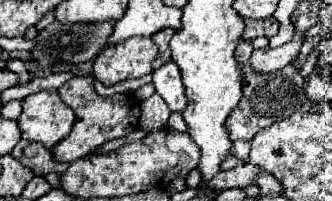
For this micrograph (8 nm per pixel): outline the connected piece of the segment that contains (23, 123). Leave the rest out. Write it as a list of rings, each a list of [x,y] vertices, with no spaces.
[[[40,90],[22,100],[22,114],[18,118],[18,124],[22,130],[22,138],[42,142],[50,150],[56,142],[60,142],[64,136],[70,134],[74,126],[74,112],[72,108],[64,106],[64,102],[60,102],[58,90]]]

